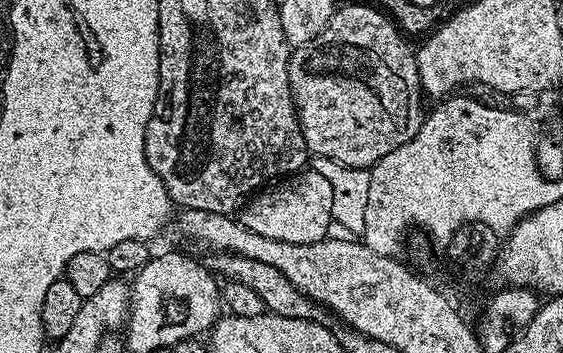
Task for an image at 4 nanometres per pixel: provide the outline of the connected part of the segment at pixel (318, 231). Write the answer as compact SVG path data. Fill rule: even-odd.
M300 171L282 178L263 192L252 196L238 214L238 221L246 229L257 231L257 235L266 235L269 239L281 239L281 243L298 245L317 243L328 236L327 228L333 225L333 188L323 175ZM267 191L268 193L263 193Z

